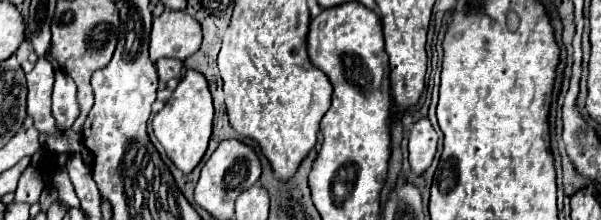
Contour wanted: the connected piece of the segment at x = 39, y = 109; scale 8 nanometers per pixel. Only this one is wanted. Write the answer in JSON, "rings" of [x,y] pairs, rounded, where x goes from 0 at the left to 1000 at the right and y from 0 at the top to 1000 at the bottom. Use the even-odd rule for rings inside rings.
{"rings":[[[67,264],[57,318],[43,336],[43,364],[47,364],[47,527],[57,536],[57,582],[63,600],[103,618],[83,509],[83,436],[87,436],[87,382],[90,382],[87,291]]]}

